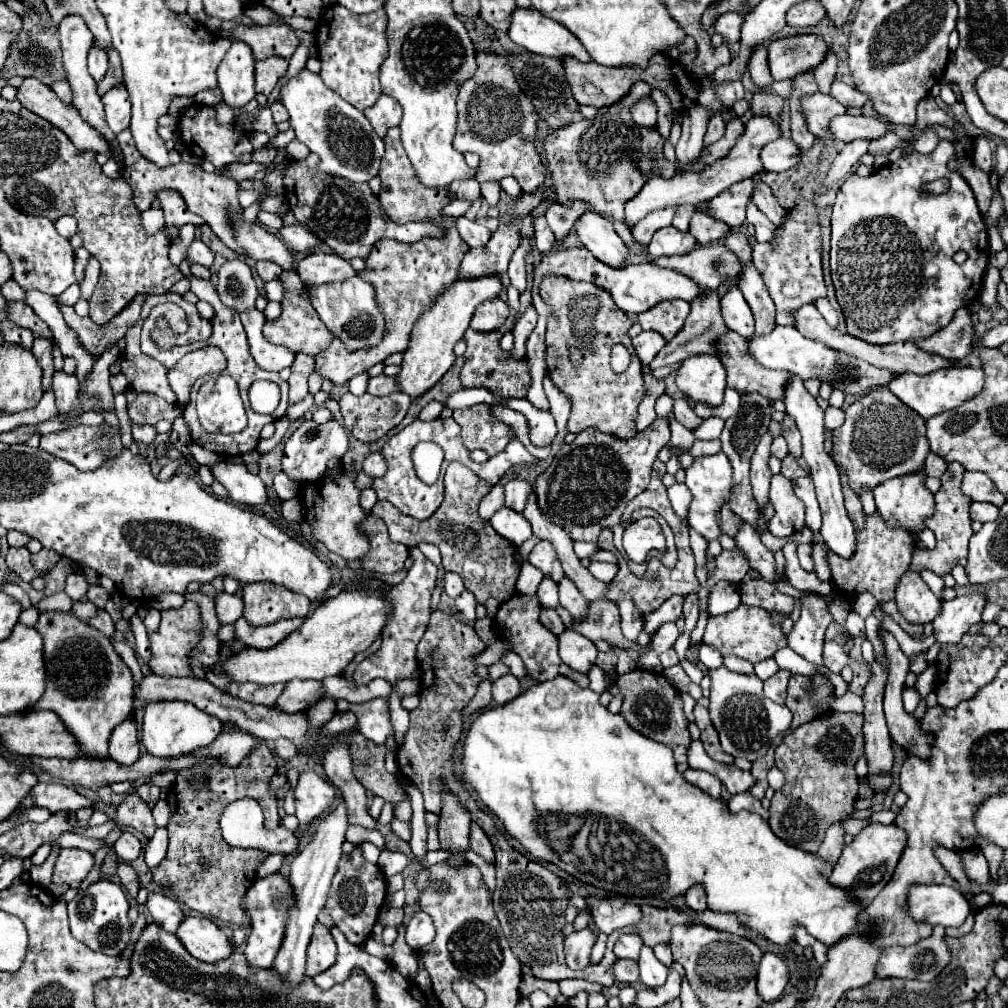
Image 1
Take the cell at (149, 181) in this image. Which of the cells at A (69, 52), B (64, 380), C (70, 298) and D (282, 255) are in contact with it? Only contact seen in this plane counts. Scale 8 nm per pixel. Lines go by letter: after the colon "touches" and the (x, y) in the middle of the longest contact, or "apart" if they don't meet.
A: touches (120, 149)
B: apart
C: apart
D: touches (233, 232)

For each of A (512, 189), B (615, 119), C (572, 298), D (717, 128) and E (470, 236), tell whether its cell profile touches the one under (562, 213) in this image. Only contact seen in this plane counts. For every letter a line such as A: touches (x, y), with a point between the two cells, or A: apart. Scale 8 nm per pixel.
A: apart
B: touches (571, 204)
C: apart
D: apart
E: apart

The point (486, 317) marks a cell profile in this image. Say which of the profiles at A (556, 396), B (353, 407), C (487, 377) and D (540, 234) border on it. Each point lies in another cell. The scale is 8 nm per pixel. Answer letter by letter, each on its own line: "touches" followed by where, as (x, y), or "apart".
A: apart
B: apart
C: touches (492, 330)
D: apart

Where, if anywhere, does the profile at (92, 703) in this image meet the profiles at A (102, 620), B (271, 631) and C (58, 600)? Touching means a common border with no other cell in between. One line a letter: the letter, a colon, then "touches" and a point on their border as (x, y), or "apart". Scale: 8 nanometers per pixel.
A: touches (98, 631)
B: apart
C: touches (56, 610)

